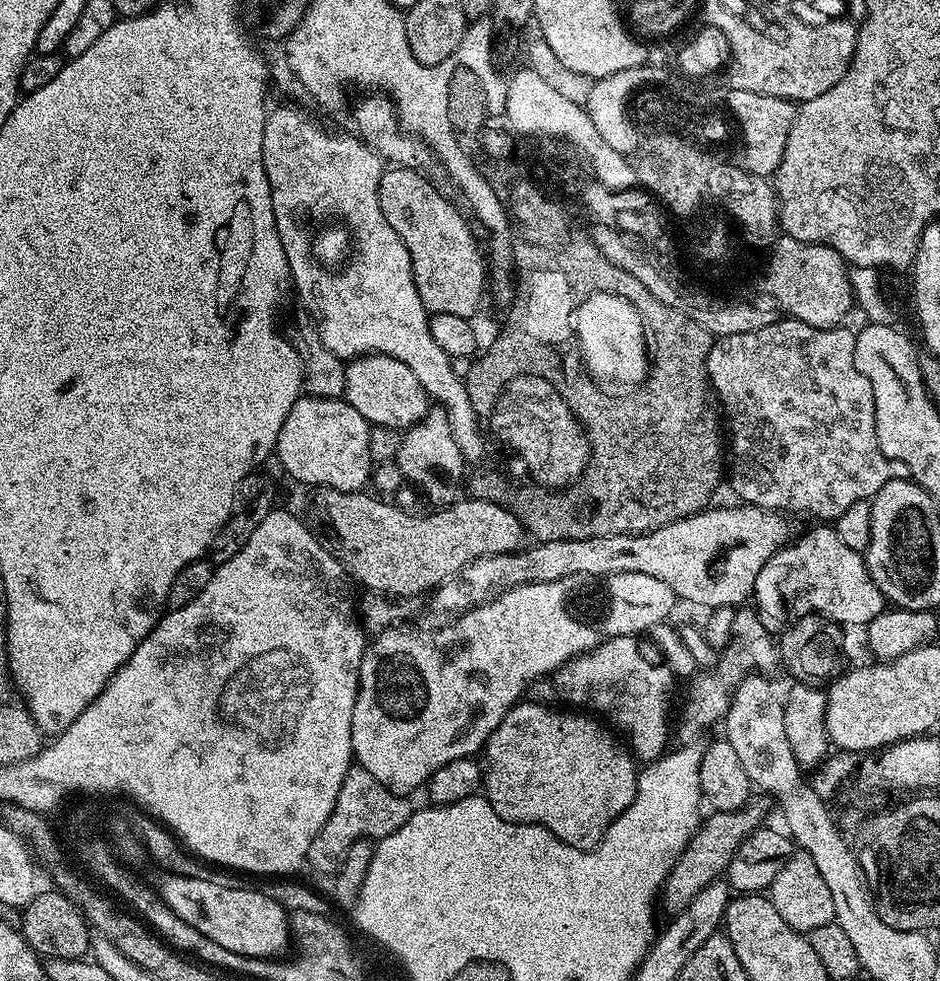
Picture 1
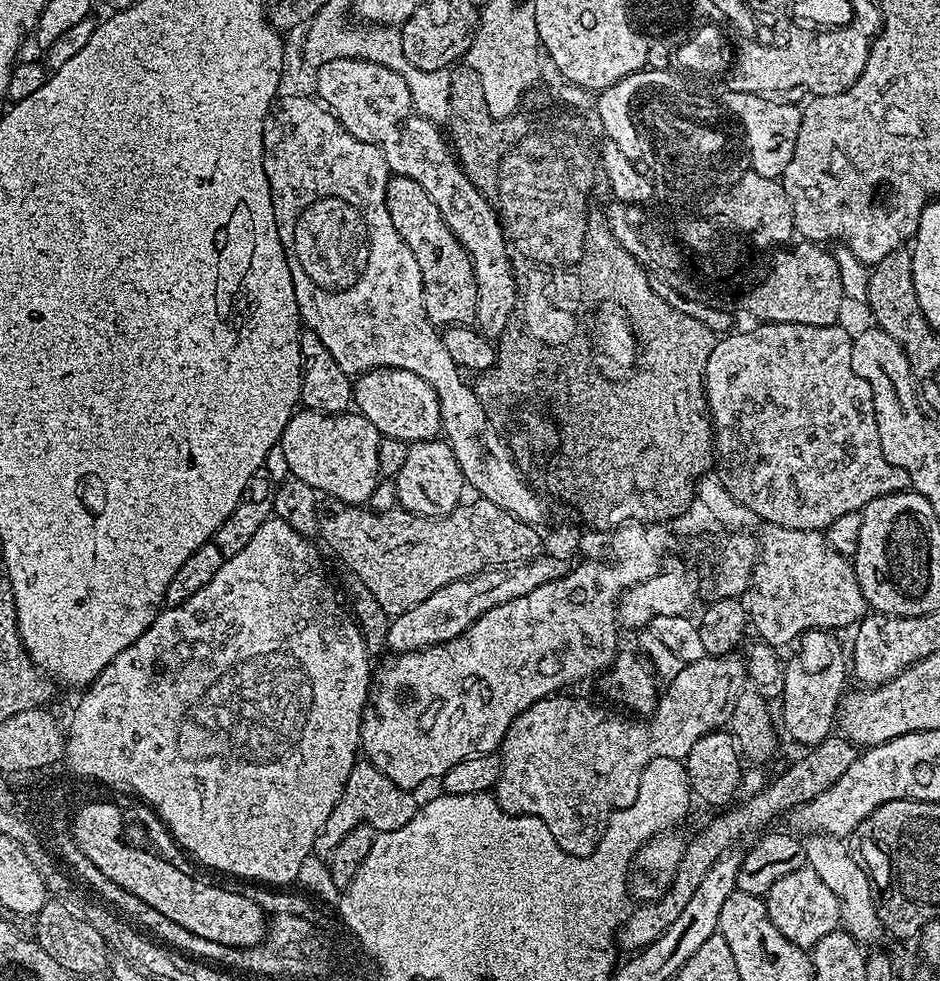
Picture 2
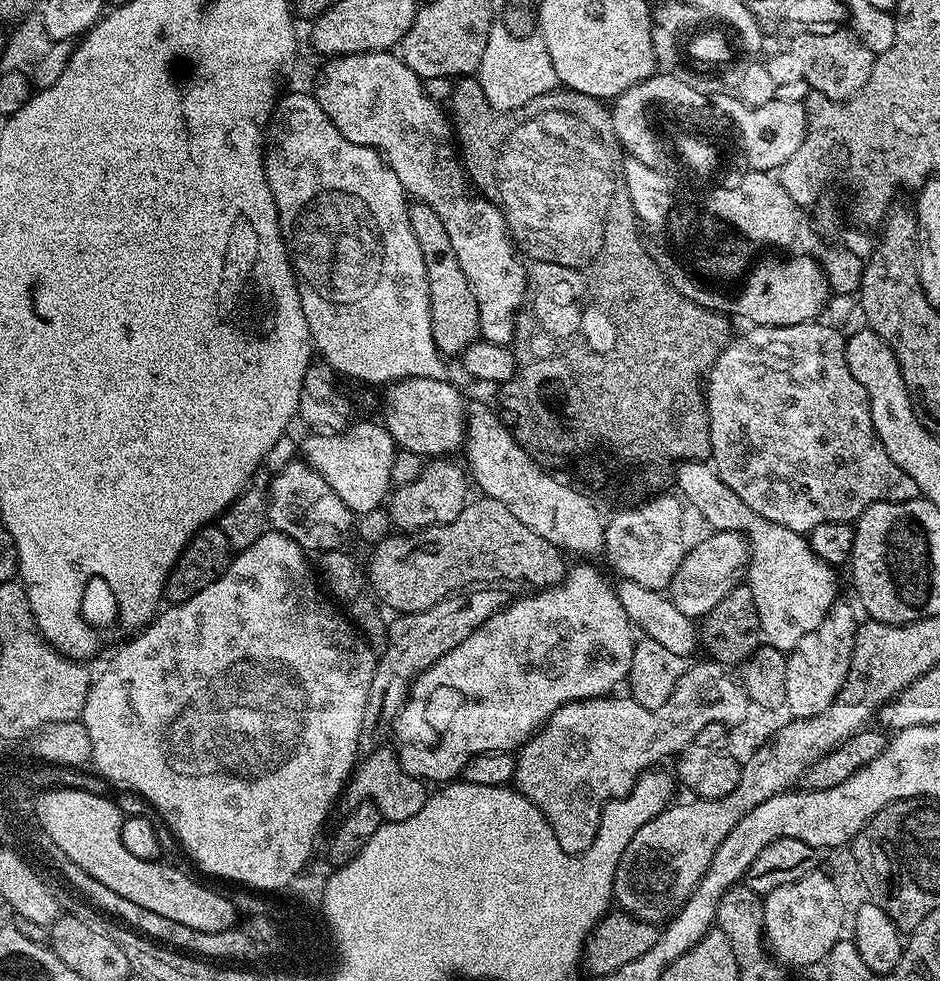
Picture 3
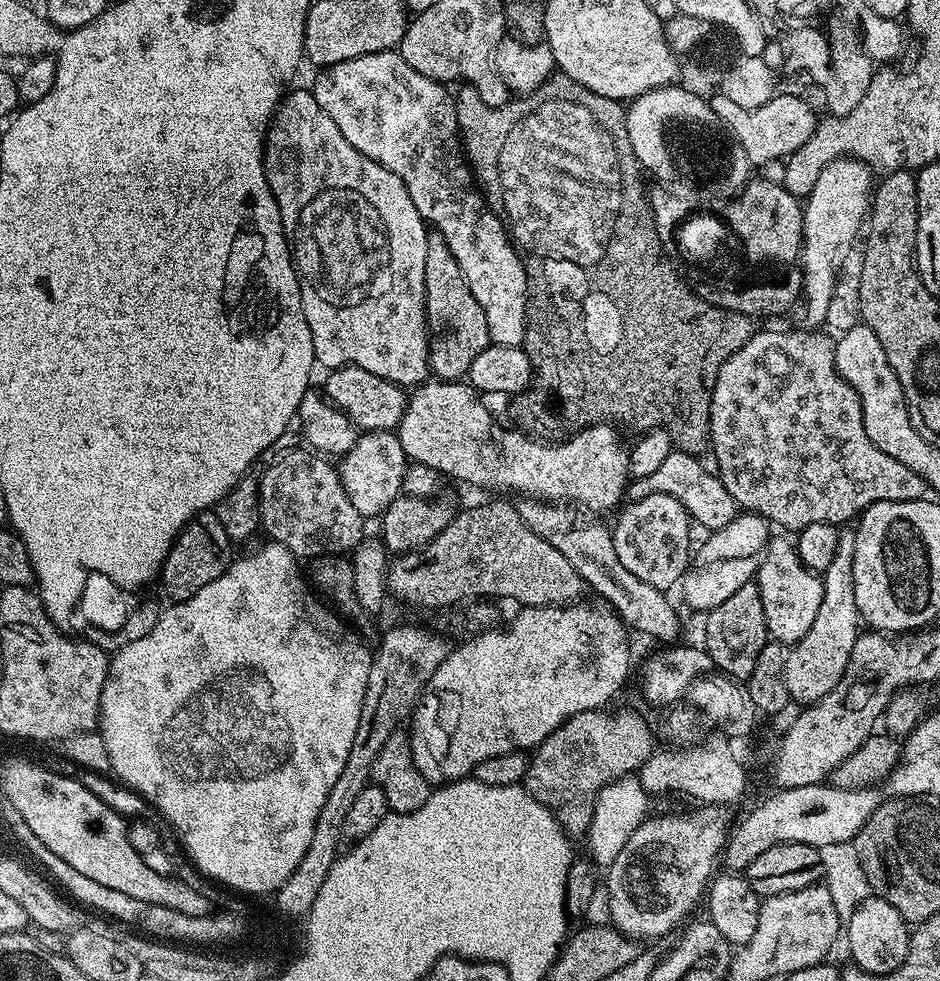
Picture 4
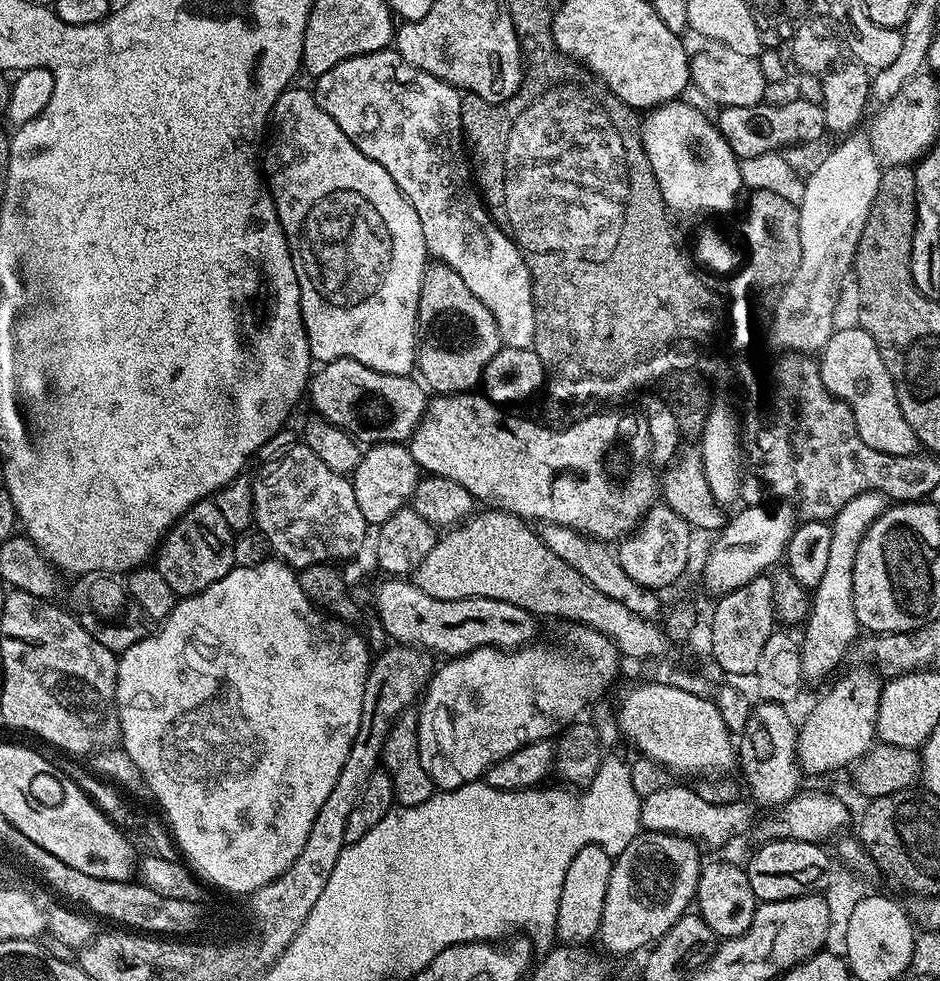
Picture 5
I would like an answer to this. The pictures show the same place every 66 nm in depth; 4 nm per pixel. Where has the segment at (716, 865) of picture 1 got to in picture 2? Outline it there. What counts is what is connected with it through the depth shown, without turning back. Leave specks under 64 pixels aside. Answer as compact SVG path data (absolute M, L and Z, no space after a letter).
M833 734L826 737L821 744L809 747L805 752L808 753L798 757L773 784L772 781L765 783L764 788L758 794L749 796L740 802L744 804L737 803L735 806L721 811L724 813L714 817L693 840L687 841L682 862L678 864L678 870L674 874L668 891L659 900L641 903L636 906L640 908L633 907L631 912L625 915L624 923L618 933L618 944L621 949L643 950L651 946L667 928L674 926L678 914L682 914L682 909L689 904L694 890L698 890L706 870L710 870L710 866L714 866L714 862L718 862L718 858L722 858L722 854L737 847L741 843L739 840L747 832L757 831L756 833L759 833L761 830L767 829L771 825L768 823L779 812L787 813L800 804L810 802L815 796L822 794L822 790L834 786L834 782L838 782L838 778L842 778L842 774L846 774L850 762L856 760L858 748L842 734Z

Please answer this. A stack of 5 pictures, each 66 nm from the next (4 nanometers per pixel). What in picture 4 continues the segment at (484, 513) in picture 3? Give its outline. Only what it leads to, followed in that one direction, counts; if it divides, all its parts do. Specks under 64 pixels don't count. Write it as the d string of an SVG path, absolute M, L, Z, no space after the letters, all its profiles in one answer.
M492 498L489 504L476 504L473 508L468 508L465 512L457 511L454 518L446 526L446 530L442 530L442 534L438 534L426 547L420 549L419 552L405 552L397 555L395 559L387 565L387 591L398 599L405 600L408 604L417 604L420 608L448 608L451 604L456 604L459 600L463 602L472 602L477 598L496 598L492 596L501 596L504 600L517 600L517 605L525 608L545 608L551 604L570 604L581 599L580 596L586 592L584 580L578 574L578 570L574 570L574 566L570 566L570 561L566 559L558 550L554 550L554 546L550 546L550 542L546 542L546 538L538 538L538 534L534 534L534 530L530 530L530 526L526 526L526 522L522 522L522 518L518 514L515 503L509 502L504 498Z

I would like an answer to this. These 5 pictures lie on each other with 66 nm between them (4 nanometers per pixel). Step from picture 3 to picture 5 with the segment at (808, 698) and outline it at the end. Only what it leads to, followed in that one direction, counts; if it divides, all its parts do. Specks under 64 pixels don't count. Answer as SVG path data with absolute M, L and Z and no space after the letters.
M880 492L858 494L858 498L850 498L850 502L846 502L846 506L842 506L830 521L832 533L826 571L822 574L822 582L811 589L810 611L802 624L804 637L800 640L800 672L808 680L826 679L843 662L848 647L856 640L856 632L861 631L854 614L854 558L866 530L870 530L873 522L889 507L888 497Z

